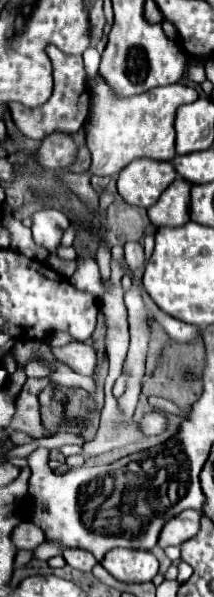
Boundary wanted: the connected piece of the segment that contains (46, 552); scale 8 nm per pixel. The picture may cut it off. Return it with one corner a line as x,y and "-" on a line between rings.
45,541
43,545
39,545
39,547
33,551
33,557
35,557
35,559
41,559
41,561
47,561
47,559
59,555
59,553
61,553
61,547
57,547
55,543

